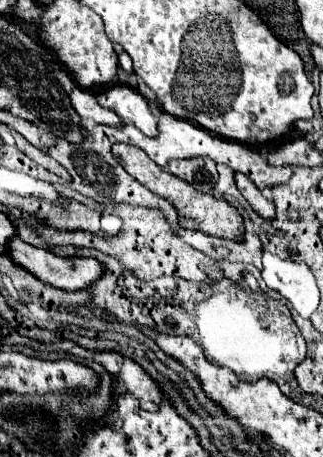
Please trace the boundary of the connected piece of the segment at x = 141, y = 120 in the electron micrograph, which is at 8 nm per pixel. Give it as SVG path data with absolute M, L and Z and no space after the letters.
M117 82L97 92L97 102L101 102L101 106L121 116L123 122L135 124L143 134L147 136L157 134L157 120L149 112L147 100L132 87Z

